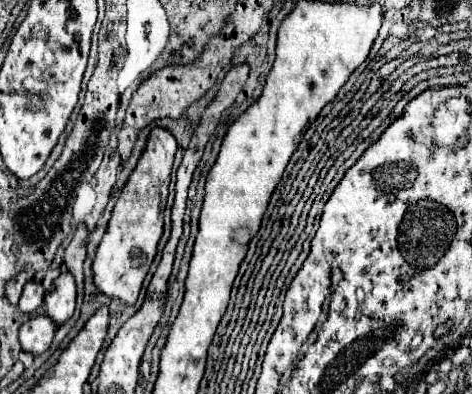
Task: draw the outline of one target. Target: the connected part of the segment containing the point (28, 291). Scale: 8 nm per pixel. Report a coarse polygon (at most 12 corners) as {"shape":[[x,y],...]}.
{"shape":[[31,279],[21,293],[19,311],[35,313],[43,305],[45,289]]}

